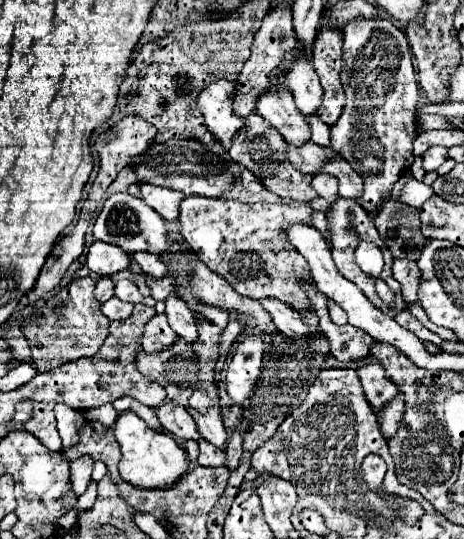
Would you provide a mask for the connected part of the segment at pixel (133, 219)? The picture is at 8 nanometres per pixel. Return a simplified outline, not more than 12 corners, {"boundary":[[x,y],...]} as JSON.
{"boundary":[[112,194],[94,224],[128,254],[170,254],[164,218],[144,200]]}

